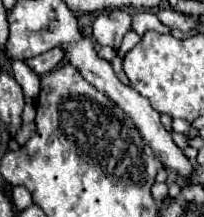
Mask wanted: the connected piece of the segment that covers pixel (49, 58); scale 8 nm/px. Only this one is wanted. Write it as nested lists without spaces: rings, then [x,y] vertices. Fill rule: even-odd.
[[[56,47],[56,49],[50,49],[38,57],[32,57],[32,59],[24,59],[24,63],[38,75],[44,75],[48,71],[52,71],[56,65],[60,65],[60,61],[64,59],[62,55],[62,49]]]

